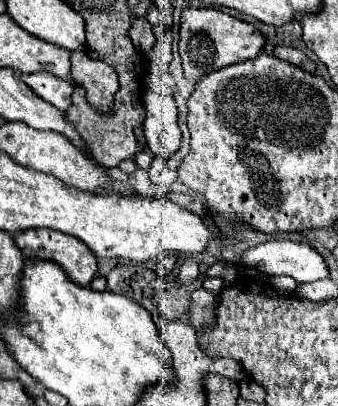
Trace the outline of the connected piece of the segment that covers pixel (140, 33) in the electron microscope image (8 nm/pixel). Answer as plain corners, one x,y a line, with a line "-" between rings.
136,18
132,30
130,30
130,38
134,42
134,46
140,52
150,52
156,44
156,36
154,36
154,28
146,18

